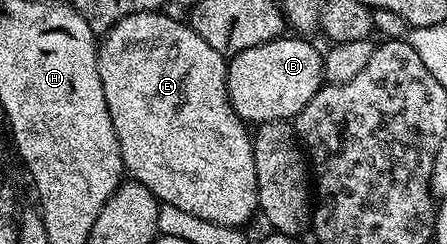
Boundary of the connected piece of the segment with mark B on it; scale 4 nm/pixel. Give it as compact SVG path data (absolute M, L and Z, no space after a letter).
M283 36L233 55L226 67L228 100L247 124L293 120L324 85L323 51L302 36Z

